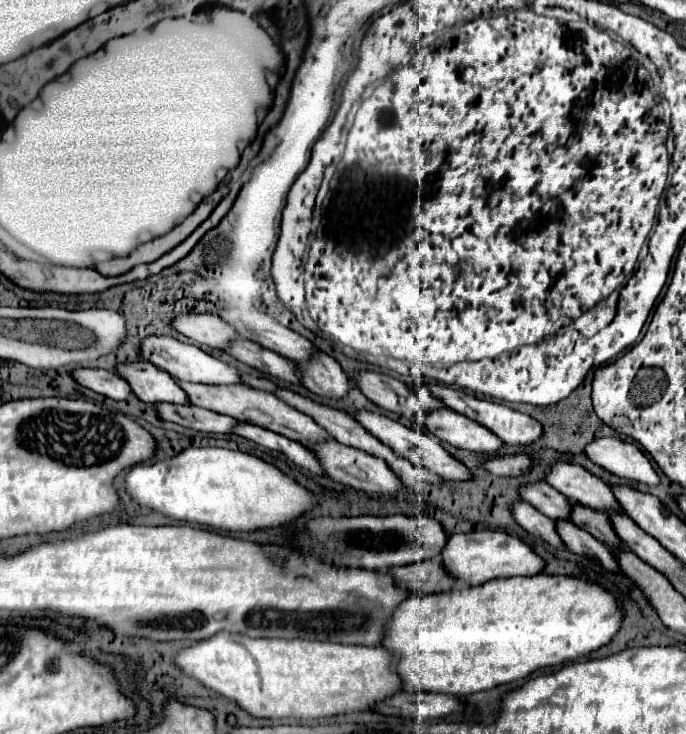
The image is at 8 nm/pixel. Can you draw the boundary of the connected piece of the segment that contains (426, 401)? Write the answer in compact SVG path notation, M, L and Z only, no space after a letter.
M363 371L355 377L355 383L363 391L363 395L375 405L409 419L417 419L417 415L425 413L429 415L431 411L447 409L447 405L437 399L427 387L413 387L383 373Z

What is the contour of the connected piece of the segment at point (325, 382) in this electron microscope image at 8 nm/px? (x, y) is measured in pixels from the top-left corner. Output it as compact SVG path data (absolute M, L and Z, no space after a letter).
M319 351L313 363L307 363L307 365L301 363L297 367L301 373L303 385L319 397L339 401L339 399L345 399L351 391L351 379L343 373L341 365L333 357L325 355L323 351Z

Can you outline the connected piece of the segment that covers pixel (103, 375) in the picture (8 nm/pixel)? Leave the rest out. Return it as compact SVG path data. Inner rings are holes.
M75 369L73 371L75 379L79 385L101 393L113 401L125 401L127 397L133 395L133 389L129 387L129 383L117 375L115 371L107 371L107 369Z

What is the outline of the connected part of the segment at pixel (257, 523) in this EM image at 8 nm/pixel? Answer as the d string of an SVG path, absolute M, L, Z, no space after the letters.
M189 447L165 461L139 463L127 471L125 487L141 507L175 521L221 531L255 531L283 525L315 503L313 493L277 467L253 455L219 447Z

